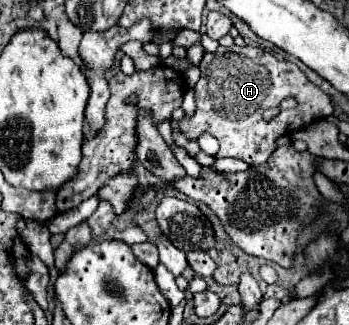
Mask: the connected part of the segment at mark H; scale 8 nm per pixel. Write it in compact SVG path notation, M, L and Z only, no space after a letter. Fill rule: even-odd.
M219 47L215 53L205 53L201 63L201 79L195 85L197 109L193 119L171 121L171 127L181 131L187 129L187 139L199 139L199 135L213 135L221 149L217 157L243 159L251 167L267 163L269 155L277 149L275 139L301 131L305 125L333 115L331 97L315 87L307 75L291 61L279 61L271 53L259 47ZM293 97L297 107L277 115L277 119L265 123L263 111L277 107L283 99Z

